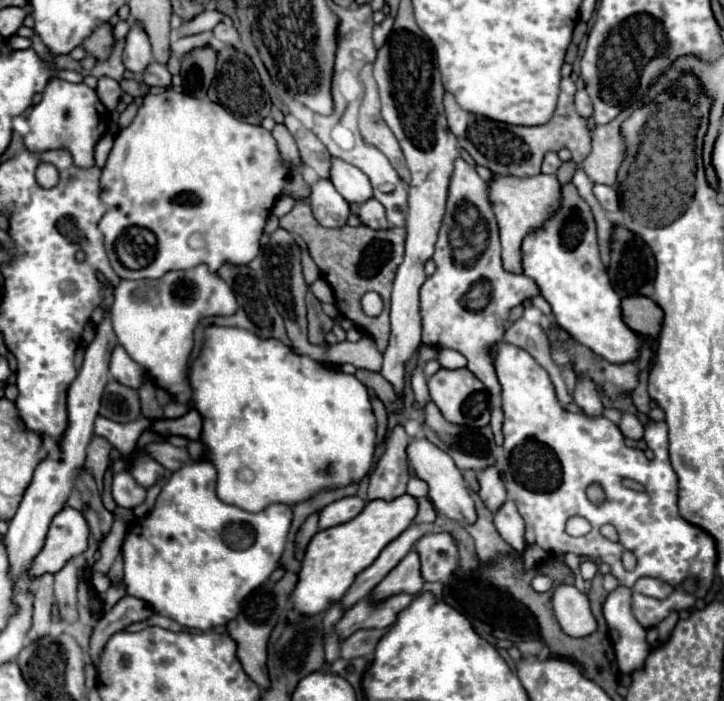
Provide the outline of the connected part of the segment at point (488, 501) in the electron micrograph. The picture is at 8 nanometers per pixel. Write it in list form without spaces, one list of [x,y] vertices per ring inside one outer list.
[[[487,467],[483,473],[479,473],[479,485],[481,485],[479,497],[489,511],[499,509],[499,505],[507,501],[507,491],[497,467]]]

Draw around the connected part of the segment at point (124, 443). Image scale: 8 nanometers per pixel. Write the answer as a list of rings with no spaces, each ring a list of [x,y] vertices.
[[[97,417],[95,421],[95,435],[105,437],[121,455],[131,455],[135,451],[141,431],[143,431],[143,417],[131,423],[115,423],[107,421],[105,417]]]

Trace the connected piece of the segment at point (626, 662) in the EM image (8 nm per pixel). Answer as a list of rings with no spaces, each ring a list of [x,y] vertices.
[[[617,587],[611,591],[603,605],[603,615],[609,629],[617,631],[613,647],[619,671],[631,675],[635,669],[643,669],[651,647],[647,643],[647,629],[631,613],[631,589]]]

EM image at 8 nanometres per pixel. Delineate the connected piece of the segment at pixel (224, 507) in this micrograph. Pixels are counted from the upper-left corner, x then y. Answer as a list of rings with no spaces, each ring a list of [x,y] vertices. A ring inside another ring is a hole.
[[[193,461],[193,463],[183,465],[183,469],[175,471],[173,477],[163,485],[153,511],[147,517],[143,517],[143,519],[133,523],[133,527],[127,531],[127,537],[125,537],[125,543],[123,543],[127,593],[137,597],[137,599],[147,601],[151,607],[155,607],[155,613],[159,613],[163,617],[169,617],[169,619],[181,623],[183,627],[193,627],[193,629],[201,629],[201,631],[207,631],[207,629],[217,627],[217,625],[227,625],[231,619],[235,619],[235,615],[239,613],[241,601],[253,589],[257,589],[261,583],[265,583],[269,579],[269,575],[273,573],[273,569],[279,567],[279,559],[281,559],[281,553],[285,549],[285,539],[287,539],[287,533],[289,533],[289,527],[291,527],[291,507],[289,505],[275,503],[275,505],[269,505],[267,509],[263,509],[259,513],[247,513],[247,511],[243,511],[243,509],[239,509],[235,505],[223,503],[215,493],[215,483],[217,483],[217,471],[215,471],[211,461]],[[229,527],[237,527],[237,533],[225,533]]]

